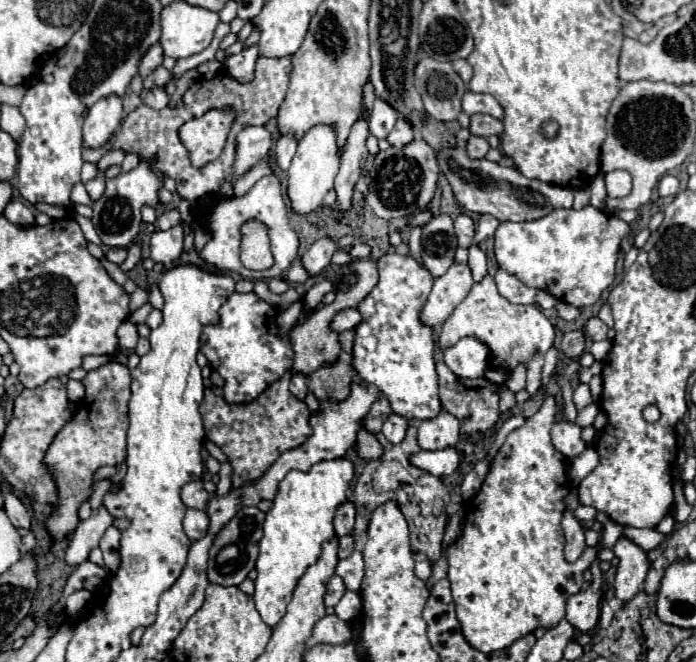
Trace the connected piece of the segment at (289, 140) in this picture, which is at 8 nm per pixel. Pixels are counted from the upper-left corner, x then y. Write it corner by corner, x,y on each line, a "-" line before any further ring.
282,135
280,139
278,139
278,143
276,143
276,161
278,161
278,165
280,165
280,169
288,169
288,165
290,165
290,161
292,161
292,155
294,155
294,151
296,151
296,137
292,137
292,135

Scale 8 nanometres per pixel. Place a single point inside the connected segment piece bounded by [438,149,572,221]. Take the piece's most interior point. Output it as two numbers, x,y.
481,186

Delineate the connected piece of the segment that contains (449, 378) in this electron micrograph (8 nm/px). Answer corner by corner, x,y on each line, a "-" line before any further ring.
442,361
436,363
436,371
438,371
438,377
440,377
440,401
442,401
442,409
450,411
452,415
458,415
464,433
486,431
486,429
494,427
494,423
500,417
498,393
494,391
496,389
494,383
490,383
488,379
458,379

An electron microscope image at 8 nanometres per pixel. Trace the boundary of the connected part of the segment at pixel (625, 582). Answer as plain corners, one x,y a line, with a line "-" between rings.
620,537
612,551
620,559
618,573
614,579
616,597
620,601
628,601
642,589
642,583
650,569
650,561
646,551
626,537

